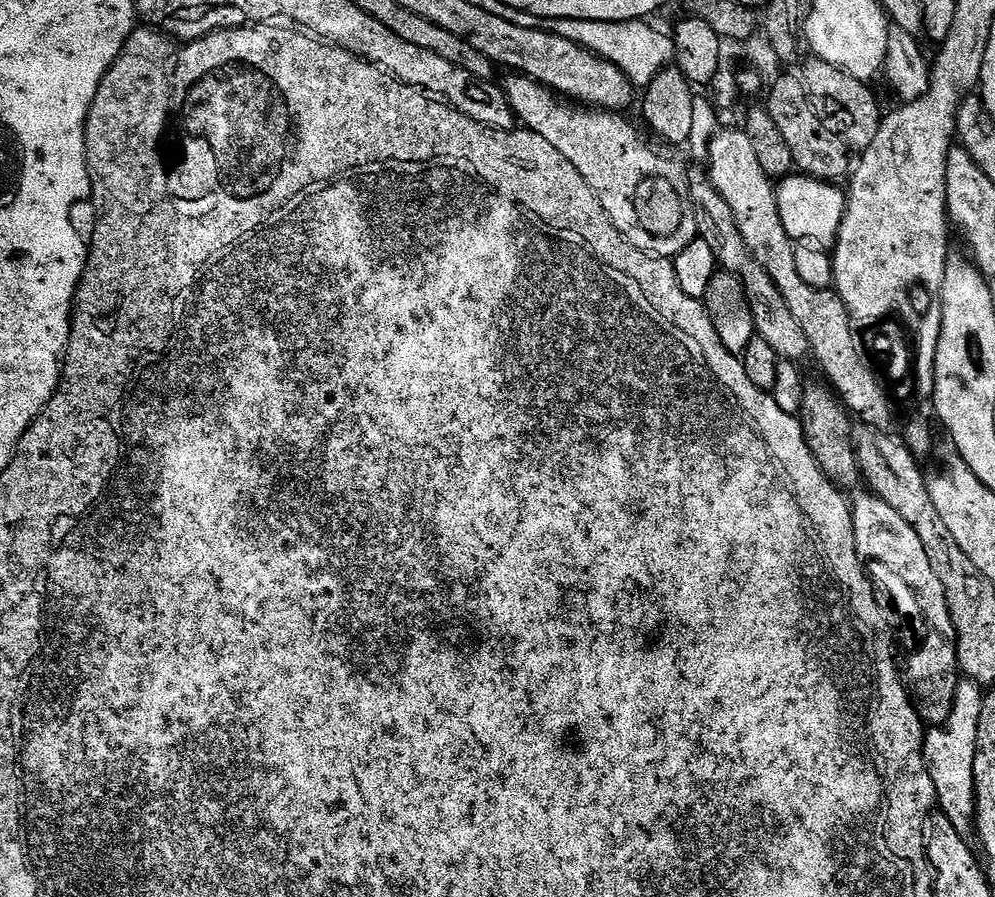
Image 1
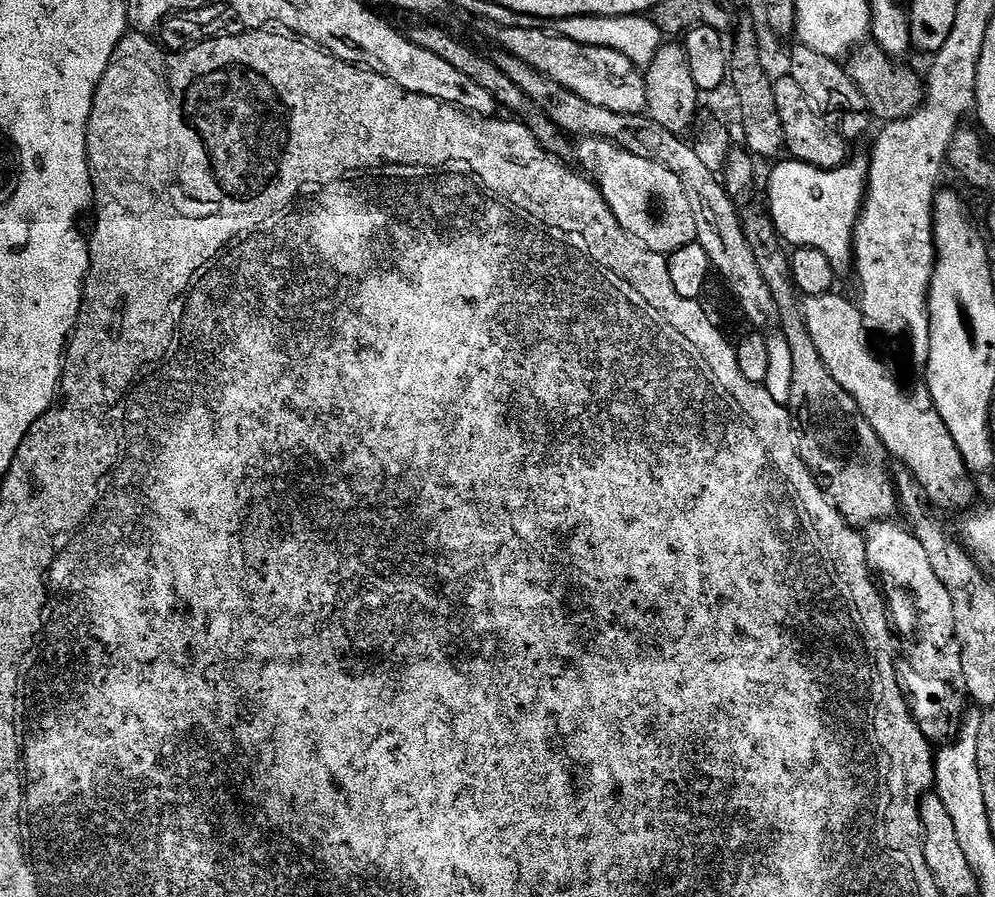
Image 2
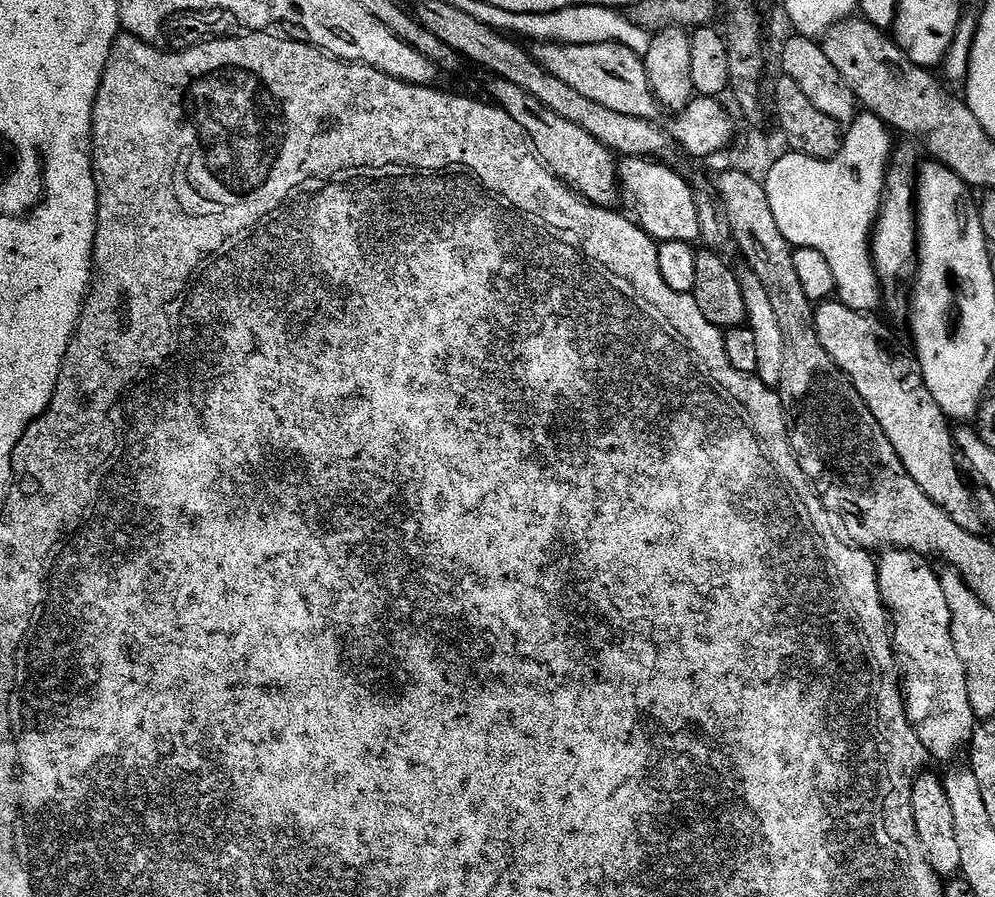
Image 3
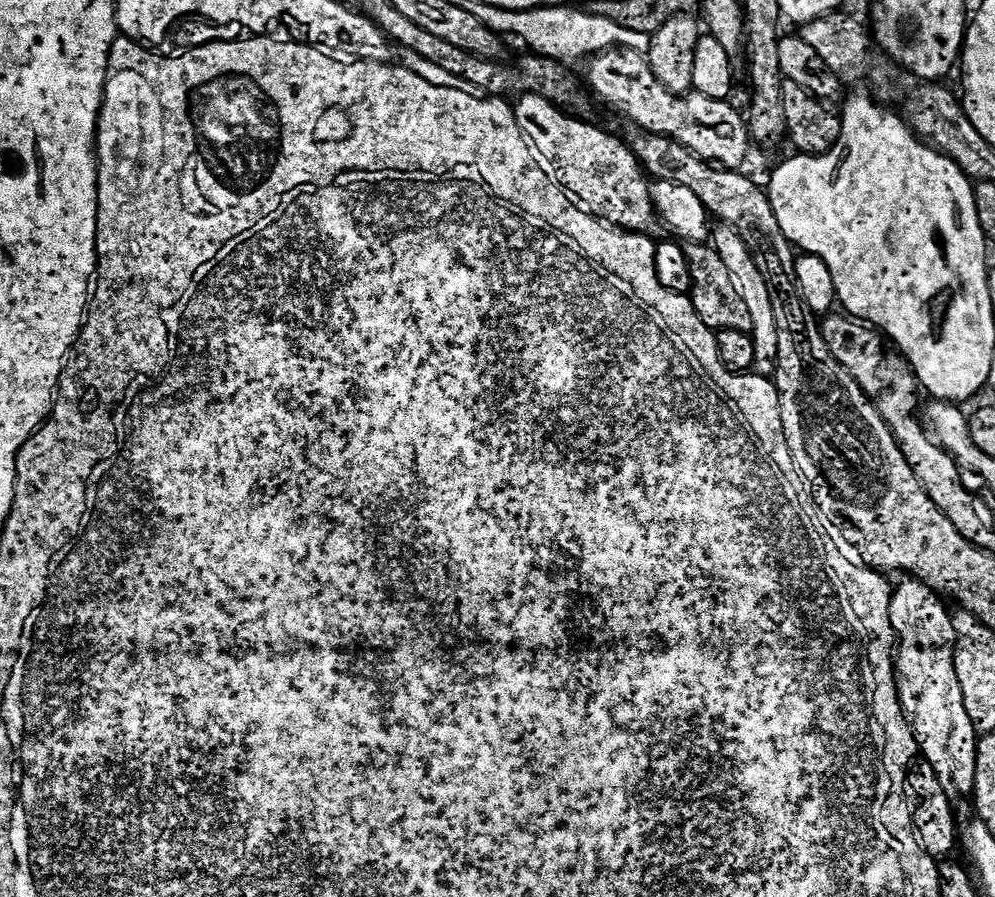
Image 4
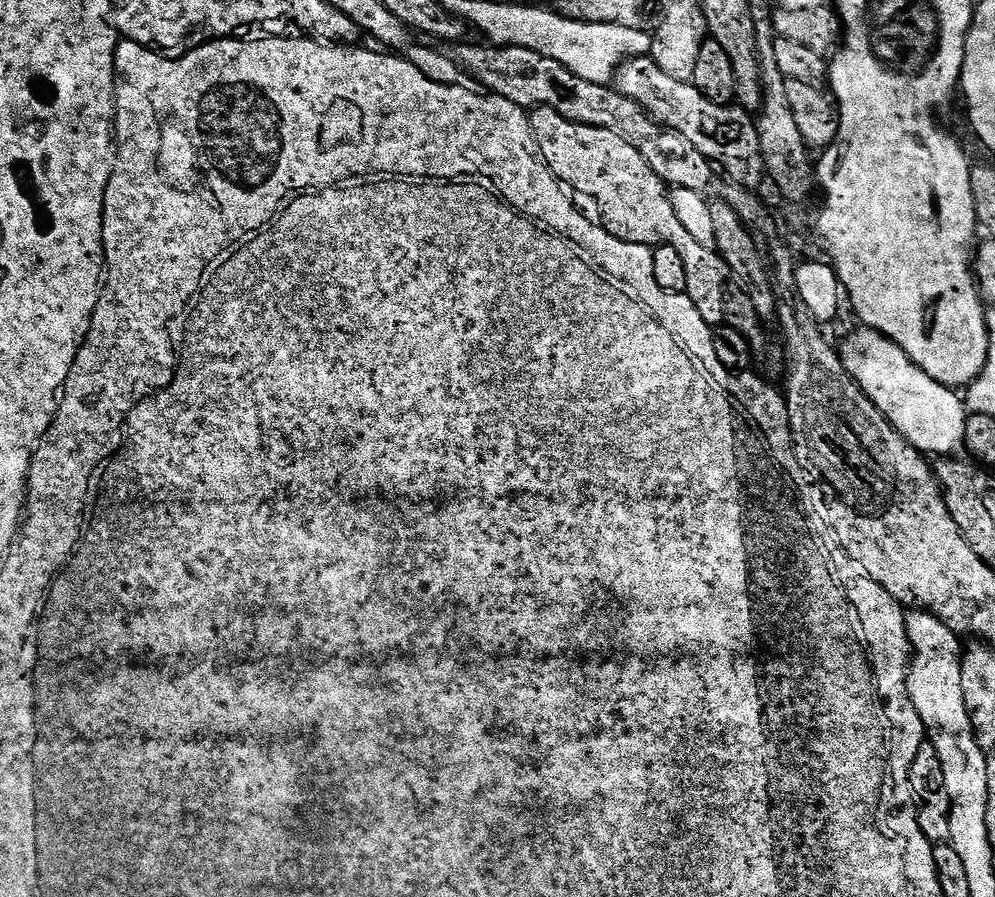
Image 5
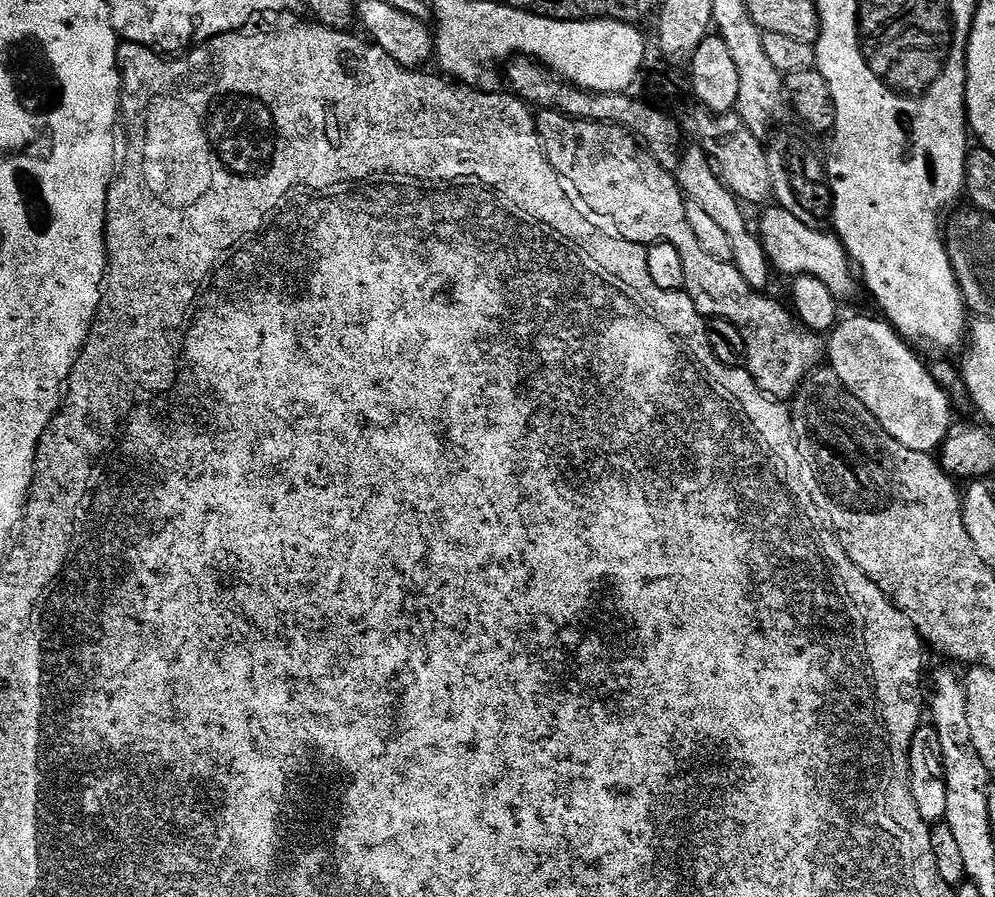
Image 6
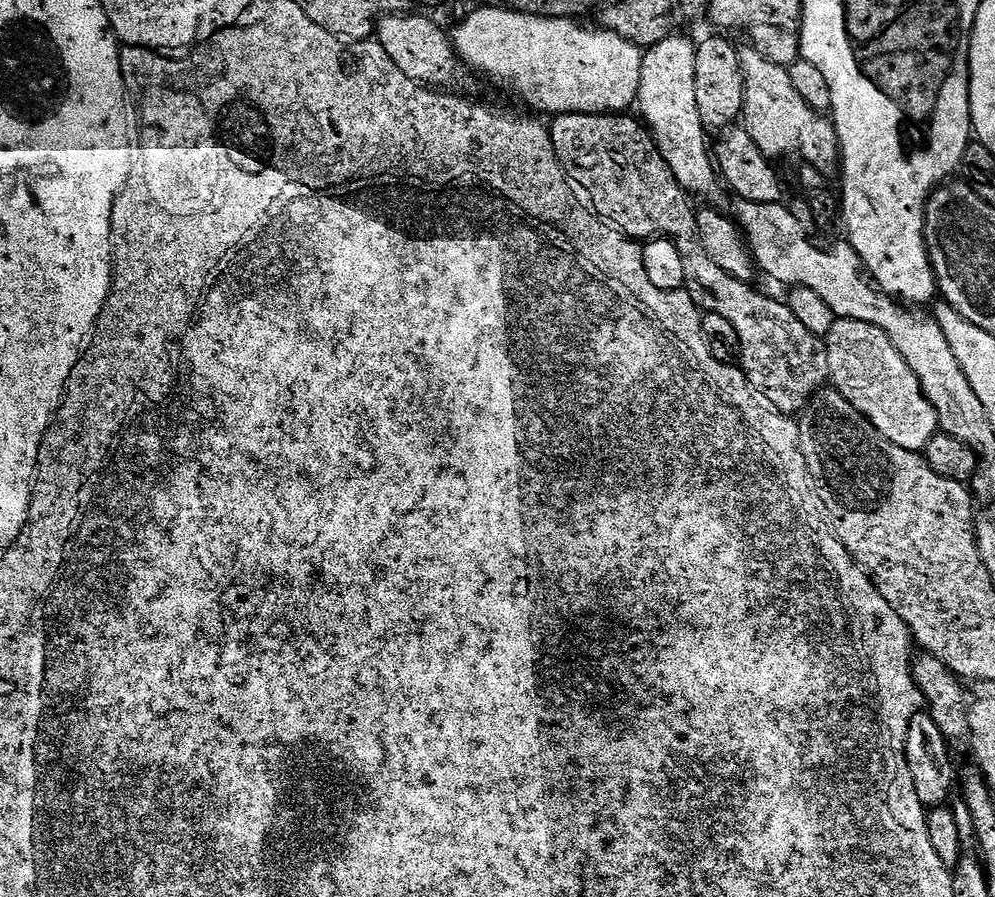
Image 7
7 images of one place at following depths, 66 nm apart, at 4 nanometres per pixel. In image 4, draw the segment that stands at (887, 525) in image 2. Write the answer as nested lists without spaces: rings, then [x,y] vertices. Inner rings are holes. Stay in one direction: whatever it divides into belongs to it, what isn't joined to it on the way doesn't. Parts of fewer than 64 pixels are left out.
[[[904,578],[900,585],[896,584],[892,601],[890,602],[890,622],[892,629],[896,632],[898,647],[894,652],[894,663],[896,665],[896,689],[900,691],[900,705],[904,708],[904,714],[908,718],[908,723],[912,726],[912,732],[916,735],[918,752],[930,766],[934,766],[934,774],[938,774],[938,782],[948,791],[949,796],[959,798],[959,796],[971,797],[976,790],[976,745],[978,743],[978,733],[974,722],[970,722],[970,714],[966,712],[966,702],[962,696],[962,686],[958,684],[958,670],[956,669],[956,631],[952,621],[953,613],[948,612],[949,605],[942,599],[940,593],[935,592],[930,585],[925,584],[919,578]]]

